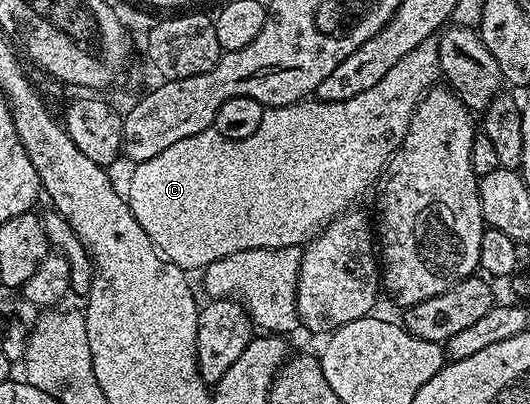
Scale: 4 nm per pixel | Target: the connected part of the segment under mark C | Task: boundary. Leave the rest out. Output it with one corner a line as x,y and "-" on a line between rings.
437,38
425,39
420,41
420,45
416,45
416,49
412,49
412,53
404,53
404,57
400,57
400,61
396,65
392,65
392,69
388,69
388,73
380,81
376,81
376,85
372,85
372,89
367,89
365,93
356,93
352,97
348,97
348,101
328,101
327,103
319,103
317,101
299,101
292,105
284,105
283,107
268,107
263,110
260,117
260,125
256,128
256,133
252,133
252,137
244,137
244,141
232,141
231,139
225,139
220,137
220,133
216,133
213,129
208,131
201,131
196,133
192,137
184,137
184,141
176,141
172,145
168,145
168,149
164,149
164,153
156,153
156,157
148,157
148,161
143,163
133,164
132,170
134,172
130,175
130,184
124,187
124,194
126,197
126,203
132,209
132,217
136,217
136,221
140,221
140,229
144,229
144,233
148,233
148,237
155,245
158,246
158,251
168,260
176,264
177,267
181,267
183,271
187,273
201,272
203,268
207,267
214,261
219,261
222,257
227,257
230,253
239,253
240,250
250,249
280,249
281,246
298,246
310,242
315,235
319,235
322,230
331,223
338,215
343,214
355,206
354,203
366,190
373,188
377,184
378,180
382,178
382,172
385,171
388,161
396,153
396,149
404,141
404,137
408,133
408,125
412,121
412,113
418,107
418,102
422,99
422,96
435,86
439,82
442,70
440,69
440,53
438,52
438,40

